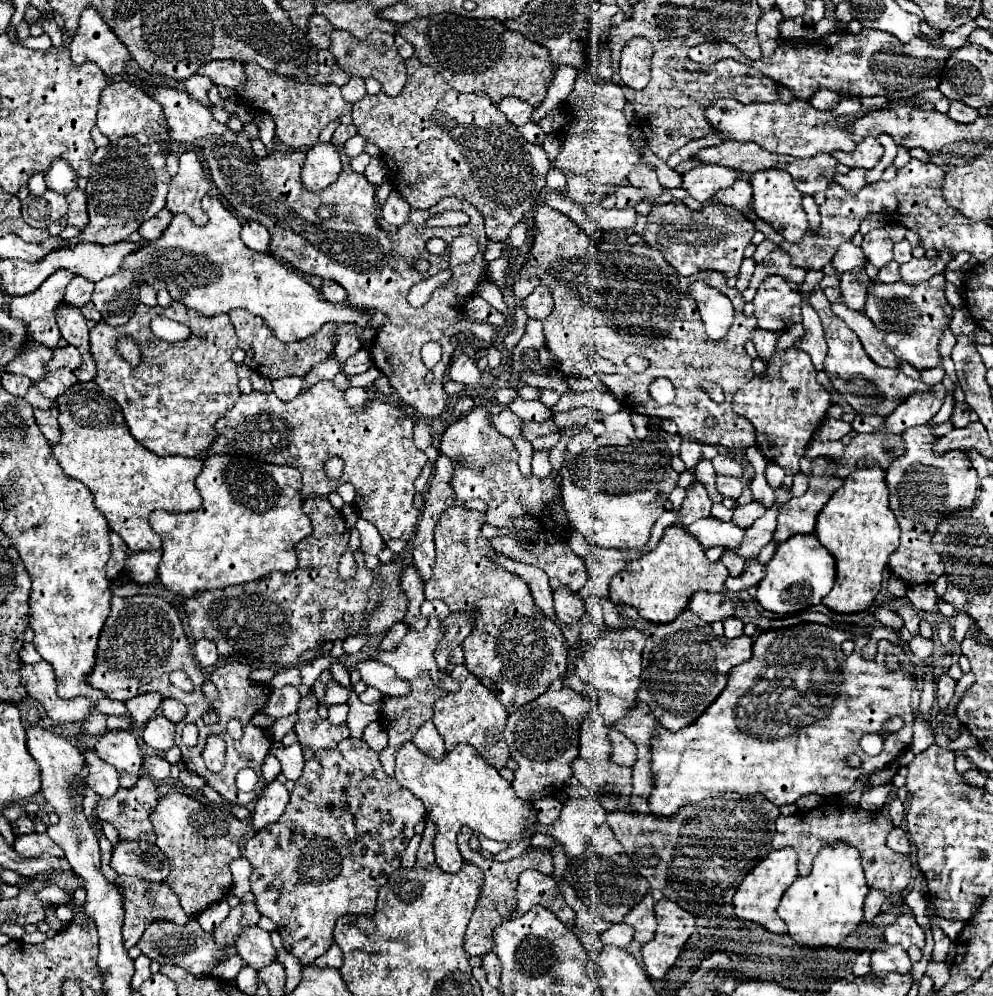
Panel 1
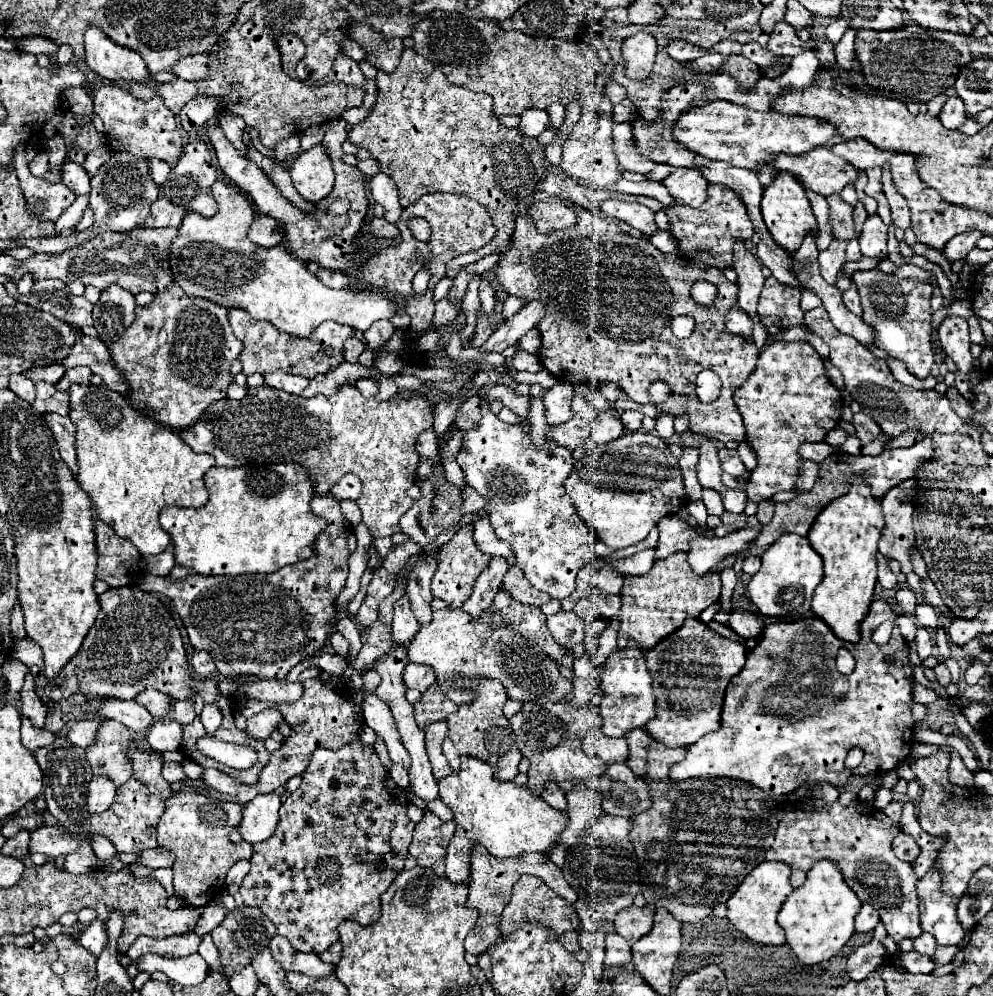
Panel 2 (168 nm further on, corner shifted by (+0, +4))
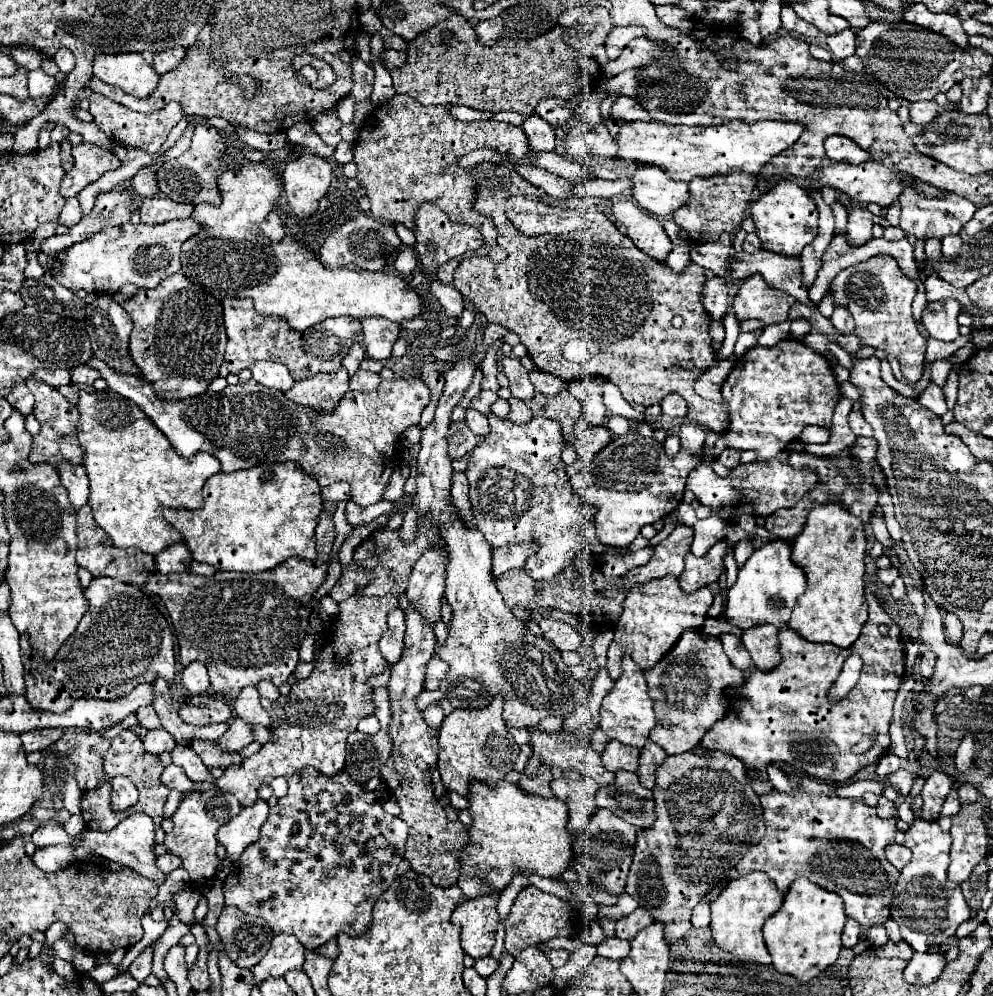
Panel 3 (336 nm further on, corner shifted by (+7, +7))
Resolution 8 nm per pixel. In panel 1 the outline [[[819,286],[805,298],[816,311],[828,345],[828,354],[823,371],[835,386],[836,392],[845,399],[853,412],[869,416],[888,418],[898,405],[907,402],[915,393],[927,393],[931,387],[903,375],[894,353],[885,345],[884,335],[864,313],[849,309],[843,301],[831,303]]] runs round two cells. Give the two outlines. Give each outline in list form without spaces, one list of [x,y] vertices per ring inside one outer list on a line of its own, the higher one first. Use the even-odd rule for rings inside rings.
[[[819,286],[814,287],[805,300],[816,311],[820,322],[822,322],[829,348],[823,371],[828,373],[827,376],[835,386],[836,392],[840,393],[853,412],[867,418],[869,416],[888,418],[898,408],[898,405],[907,402],[907,399],[915,393],[927,393],[931,390],[931,387],[923,381],[916,381],[903,375],[901,371],[882,368],[872,362],[872,359],[861,347],[857,335],[853,334],[852,330],[849,330],[849,327],[845,326],[840,318],[833,315],[831,302],[827,300],[822,291]]]
[[[841,300],[831,303],[830,306],[833,315],[840,318],[841,322],[844,322],[845,326],[857,335],[861,347],[872,362],[882,368],[901,371],[900,363],[896,360],[894,353],[885,345],[884,335],[864,312],[849,309]]]

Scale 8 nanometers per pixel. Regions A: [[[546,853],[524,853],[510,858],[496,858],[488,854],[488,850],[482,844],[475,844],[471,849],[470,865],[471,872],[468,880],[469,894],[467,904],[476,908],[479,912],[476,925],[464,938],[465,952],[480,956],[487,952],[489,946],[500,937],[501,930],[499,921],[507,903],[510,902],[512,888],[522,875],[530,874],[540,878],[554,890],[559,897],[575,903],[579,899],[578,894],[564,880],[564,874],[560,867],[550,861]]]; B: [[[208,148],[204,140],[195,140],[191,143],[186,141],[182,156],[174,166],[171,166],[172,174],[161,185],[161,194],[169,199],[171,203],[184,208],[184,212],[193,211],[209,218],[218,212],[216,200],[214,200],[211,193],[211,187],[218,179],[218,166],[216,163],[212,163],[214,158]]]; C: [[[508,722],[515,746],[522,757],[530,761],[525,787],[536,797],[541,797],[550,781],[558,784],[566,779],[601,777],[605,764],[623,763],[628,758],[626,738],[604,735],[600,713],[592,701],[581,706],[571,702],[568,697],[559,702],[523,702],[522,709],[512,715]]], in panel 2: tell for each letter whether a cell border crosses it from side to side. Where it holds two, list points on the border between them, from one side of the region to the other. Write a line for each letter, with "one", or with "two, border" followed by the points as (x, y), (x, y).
A: one
B: one
C: two, border (600, 728), (592, 728), (587, 733), (582, 741), (582, 749), (604, 764)

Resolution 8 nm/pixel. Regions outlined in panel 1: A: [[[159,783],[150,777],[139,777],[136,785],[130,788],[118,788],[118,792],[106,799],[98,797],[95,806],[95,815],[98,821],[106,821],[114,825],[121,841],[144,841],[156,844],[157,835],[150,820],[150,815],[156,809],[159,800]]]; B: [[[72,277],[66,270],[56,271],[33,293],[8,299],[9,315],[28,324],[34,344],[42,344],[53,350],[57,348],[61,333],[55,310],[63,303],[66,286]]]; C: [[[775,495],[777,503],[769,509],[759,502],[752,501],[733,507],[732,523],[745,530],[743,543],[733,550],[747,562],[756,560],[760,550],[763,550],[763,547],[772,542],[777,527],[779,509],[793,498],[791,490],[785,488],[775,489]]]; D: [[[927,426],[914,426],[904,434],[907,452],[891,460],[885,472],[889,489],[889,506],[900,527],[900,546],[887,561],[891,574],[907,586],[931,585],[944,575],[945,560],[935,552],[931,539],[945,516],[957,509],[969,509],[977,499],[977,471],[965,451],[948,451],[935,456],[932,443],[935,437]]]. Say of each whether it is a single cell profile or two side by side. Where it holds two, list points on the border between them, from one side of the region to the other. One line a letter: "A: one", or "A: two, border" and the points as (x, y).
A: one
B: one
C: two, border (766, 508), (763, 514), (745, 530)
D: one

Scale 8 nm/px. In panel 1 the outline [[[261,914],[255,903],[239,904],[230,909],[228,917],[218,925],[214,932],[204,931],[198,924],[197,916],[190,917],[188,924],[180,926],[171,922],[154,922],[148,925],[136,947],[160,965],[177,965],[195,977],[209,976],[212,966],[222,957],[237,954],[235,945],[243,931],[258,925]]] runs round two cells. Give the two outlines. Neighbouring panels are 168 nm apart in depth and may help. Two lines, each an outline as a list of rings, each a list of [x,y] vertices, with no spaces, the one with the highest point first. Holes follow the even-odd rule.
[[[254,902],[236,905],[212,932],[214,942],[218,947],[235,947],[243,931],[257,926],[260,919],[261,914]]]
[[[197,916],[190,917],[188,924],[180,926],[171,922],[154,922],[148,925],[136,947],[160,965],[177,965],[195,977],[209,976],[212,966],[222,957],[237,954],[235,947],[218,947],[212,933],[204,931],[198,924]]]

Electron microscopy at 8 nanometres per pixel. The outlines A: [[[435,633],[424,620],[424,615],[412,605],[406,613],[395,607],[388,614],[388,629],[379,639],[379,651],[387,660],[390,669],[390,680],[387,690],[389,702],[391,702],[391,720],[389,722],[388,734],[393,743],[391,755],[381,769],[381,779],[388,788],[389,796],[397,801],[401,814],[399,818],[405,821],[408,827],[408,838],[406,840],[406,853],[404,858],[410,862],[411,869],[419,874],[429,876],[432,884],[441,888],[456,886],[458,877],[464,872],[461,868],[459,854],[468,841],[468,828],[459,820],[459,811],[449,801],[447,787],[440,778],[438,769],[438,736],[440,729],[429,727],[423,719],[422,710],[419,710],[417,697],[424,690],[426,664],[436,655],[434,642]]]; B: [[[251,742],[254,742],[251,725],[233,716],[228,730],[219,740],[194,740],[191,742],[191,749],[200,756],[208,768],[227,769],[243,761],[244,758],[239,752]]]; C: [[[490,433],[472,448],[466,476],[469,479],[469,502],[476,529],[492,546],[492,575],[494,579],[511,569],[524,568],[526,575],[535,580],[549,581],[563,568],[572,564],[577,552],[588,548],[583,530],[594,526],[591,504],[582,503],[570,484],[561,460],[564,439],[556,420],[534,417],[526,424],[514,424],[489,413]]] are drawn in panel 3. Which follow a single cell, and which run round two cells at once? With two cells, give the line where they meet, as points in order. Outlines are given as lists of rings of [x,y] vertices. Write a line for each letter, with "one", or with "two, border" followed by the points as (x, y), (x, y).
A: two, border (404, 614), (404, 651), (399, 659), (389, 666)
B: two, border (216, 741), (215, 743), (223, 751), (236, 751), (238, 753)
C: two, border (492, 549), (506, 544), (534, 541), (537, 549), (526, 558), (524, 567)

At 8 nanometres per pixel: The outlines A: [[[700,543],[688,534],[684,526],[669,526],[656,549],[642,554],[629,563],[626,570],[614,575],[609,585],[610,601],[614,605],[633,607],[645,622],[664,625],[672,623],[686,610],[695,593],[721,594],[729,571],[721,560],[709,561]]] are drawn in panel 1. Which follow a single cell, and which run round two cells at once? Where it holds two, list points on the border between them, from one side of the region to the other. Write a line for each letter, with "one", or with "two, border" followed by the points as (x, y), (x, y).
A: one

